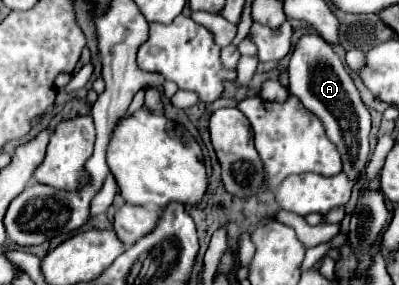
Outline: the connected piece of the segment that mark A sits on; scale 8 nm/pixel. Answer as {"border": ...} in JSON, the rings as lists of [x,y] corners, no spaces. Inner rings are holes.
{"border":[[[306,33],[290,59],[288,69],[288,91],[296,95],[302,105],[316,113],[326,129],[326,137],[336,145],[342,157],[342,171],[350,181],[364,181],[362,171],[370,159],[368,135],[370,135],[370,113],[362,103],[358,89],[354,87],[350,75],[346,73],[340,57],[330,49],[330,45],[318,33]]]}

